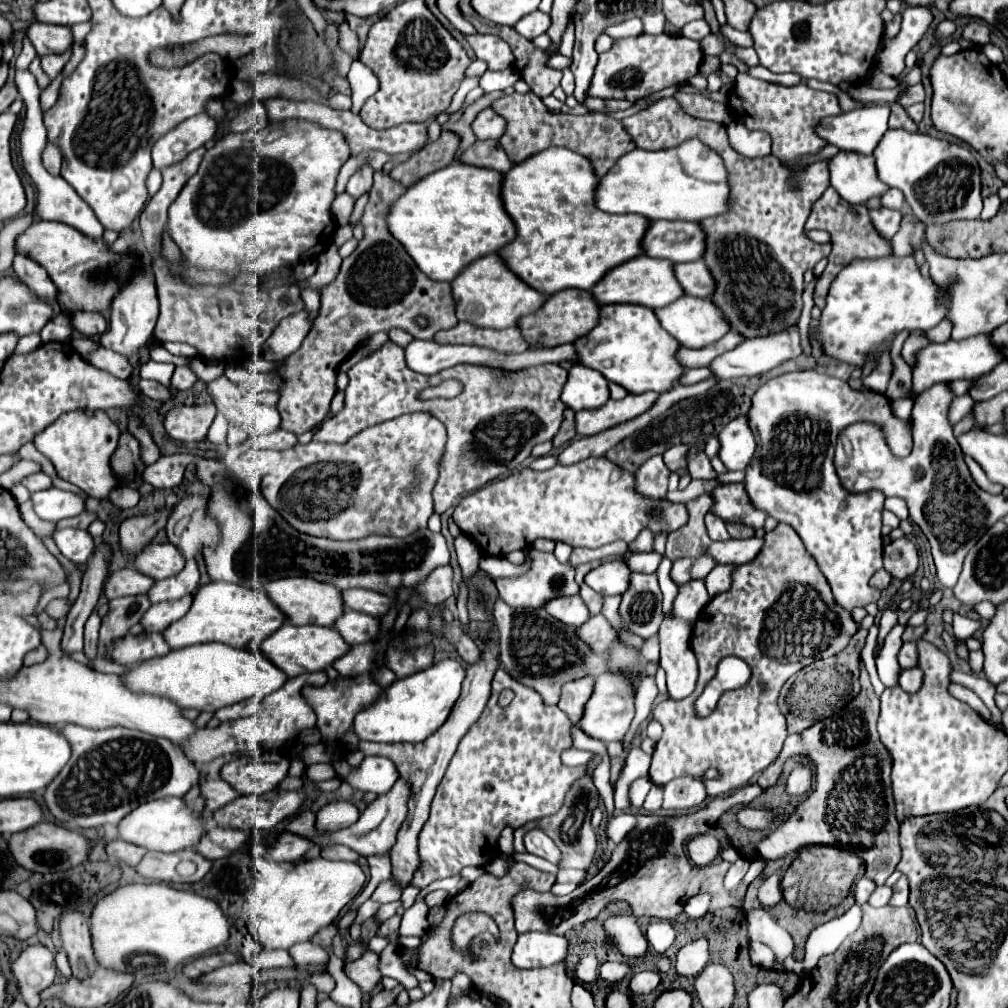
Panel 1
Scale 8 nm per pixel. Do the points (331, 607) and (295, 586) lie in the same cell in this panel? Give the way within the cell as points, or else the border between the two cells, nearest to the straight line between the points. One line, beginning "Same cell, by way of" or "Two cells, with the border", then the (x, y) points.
Same cell, by way of (315, 594)

